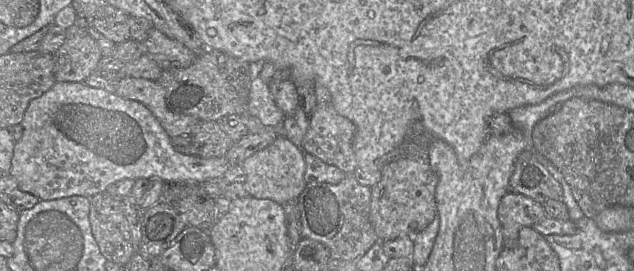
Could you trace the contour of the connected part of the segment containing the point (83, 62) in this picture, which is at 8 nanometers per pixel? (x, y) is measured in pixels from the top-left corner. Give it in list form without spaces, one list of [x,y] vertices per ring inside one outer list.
[[[77,17],[76,24],[66,29],[64,43],[53,53],[56,82],[84,82],[97,70],[98,62],[103,55],[87,27],[85,23],[80,23]]]

